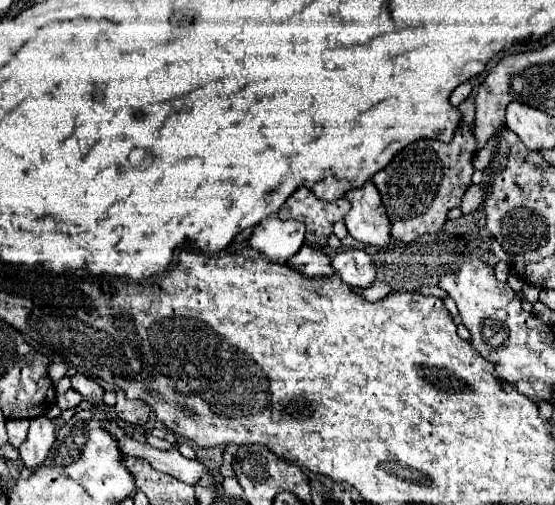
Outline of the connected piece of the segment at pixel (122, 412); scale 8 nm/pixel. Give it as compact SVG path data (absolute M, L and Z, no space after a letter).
M116 389L116 395L118 395L118 401L116 401L114 409L116 409L118 419L132 423L132 425L144 425L148 421L150 407L144 401L128 399L122 389Z

